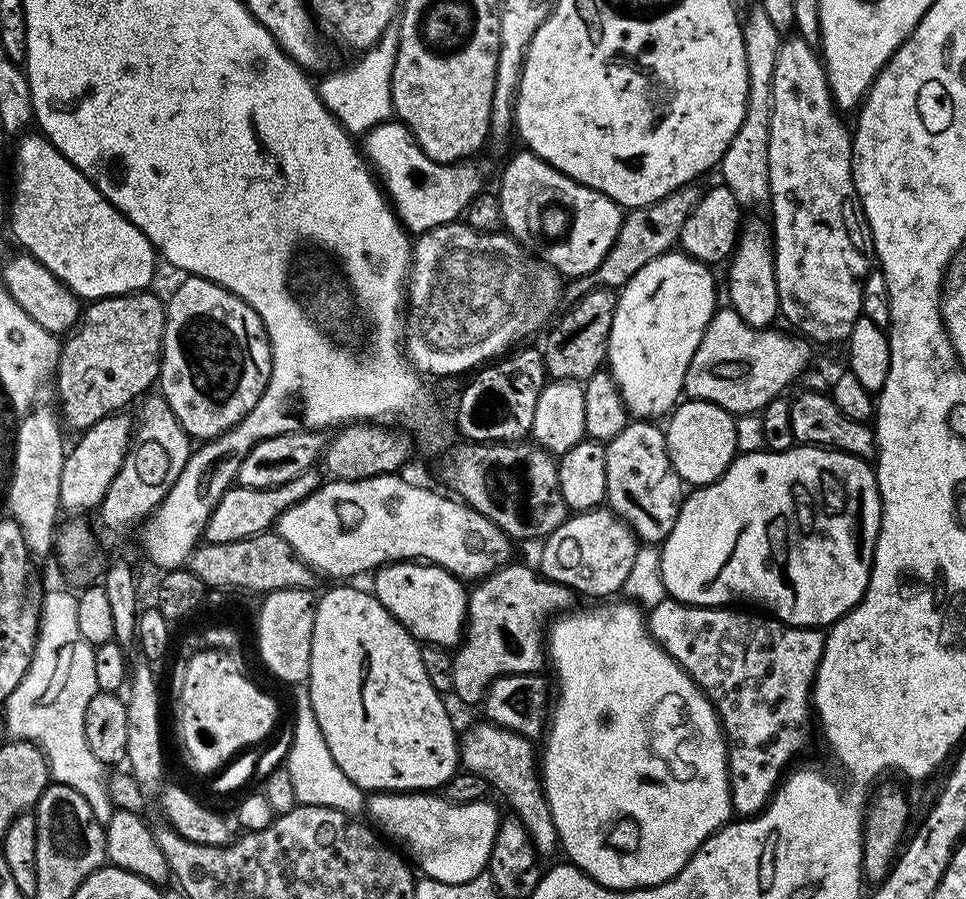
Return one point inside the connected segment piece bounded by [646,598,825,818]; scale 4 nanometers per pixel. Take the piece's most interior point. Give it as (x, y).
(757, 672)

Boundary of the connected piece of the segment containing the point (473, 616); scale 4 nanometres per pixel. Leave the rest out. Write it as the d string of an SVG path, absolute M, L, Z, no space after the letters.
M509 562L483 580L475 581L474 587L468 593L466 631L452 657L454 686L451 695L457 696L464 704L479 705L497 676L527 676L539 673L540 667L543 664L545 667L546 664L546 625L557 614L567 613L573 607L574 593L571 588L544 579L535 567L527 568L524 564L516 563Z

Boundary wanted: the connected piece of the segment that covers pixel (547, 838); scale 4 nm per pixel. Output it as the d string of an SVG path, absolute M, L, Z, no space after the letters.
M483 723L465 732L463 729L459 737L461 765L475 776L483 776L489 785L496 784L497 790L508 799L509 806L517 812L513 813L528 831L537 857L554 855L560 848L560 835L554 826L548 799L544 797L542 776L538 771L538 752L532 749L533 741L508 728L500 728L497 724Z

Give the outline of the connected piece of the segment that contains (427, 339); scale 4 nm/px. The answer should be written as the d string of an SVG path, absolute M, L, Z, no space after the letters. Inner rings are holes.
M453 222L419 233L406 277L406 313L412 331L408 340L406 336L406 356L411 367L420 374L456 376L495 361L511 340L518 339L535 322L539 312L559 298L560 283L559 272L529 254L507 231L479 232L466 222Z

